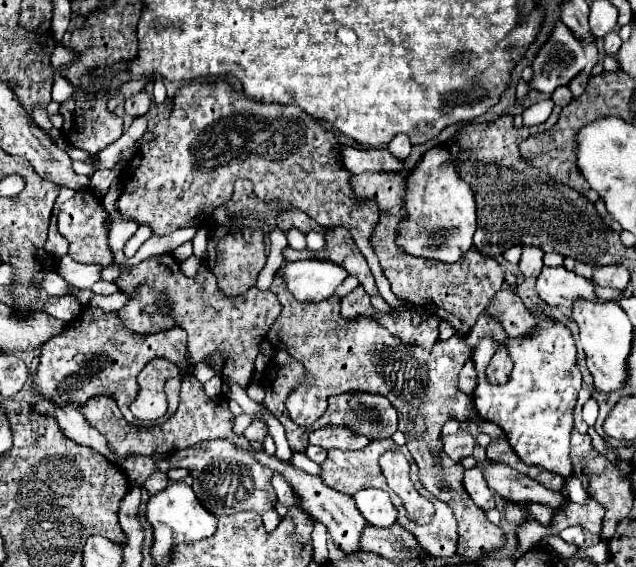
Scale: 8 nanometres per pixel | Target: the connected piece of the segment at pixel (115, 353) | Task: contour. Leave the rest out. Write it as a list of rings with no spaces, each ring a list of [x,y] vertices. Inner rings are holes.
[[[83,310],[81,318],[77,318],[67,332],[51,338],[43,346],[37,372],[31,380],[31,394],[45,400],[57,400],[57,404],[83,404],[89,400],[89,394],[107,394],[119,404],[127,422],[141,424],[141,420],[137,420],[129,410],[139,392],[137,374],[155,356],[167,358],[181,370],[187,370],[185,342],[187,332],[181,326],[141,336],[125,328],[117,318],[117,312]]]

